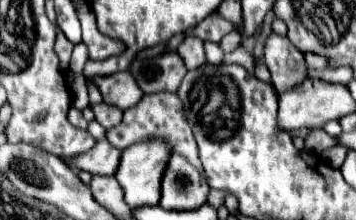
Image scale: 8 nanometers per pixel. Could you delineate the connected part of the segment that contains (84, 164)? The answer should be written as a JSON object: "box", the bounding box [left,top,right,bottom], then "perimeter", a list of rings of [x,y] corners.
{"box":[62,119,120,175],"perimeter":[[[96,119],[88,123],[88,131],[90,135],[96,135],[98,145],[94,145],[86,153],[80,153],[74,157],[62,157],[62,161],[74,171],[88,171],[92,175],[114,175],[118,167],[120,151],[110,147],[110,143],[106,143],[106,137],[104,137],[106,129]]]}

